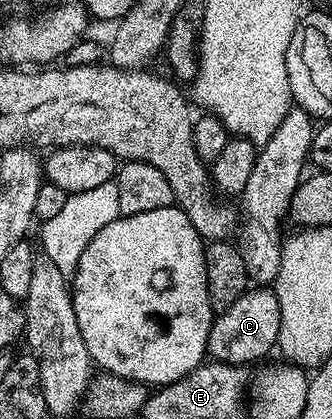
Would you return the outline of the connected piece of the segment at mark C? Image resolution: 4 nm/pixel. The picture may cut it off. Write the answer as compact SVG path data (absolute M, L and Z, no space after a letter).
M247 288L232 308L215 313L208 332L207 355L213 361L233 366L246 366L258 362L271 349L277 347L280 336L280 304L270 288Z

